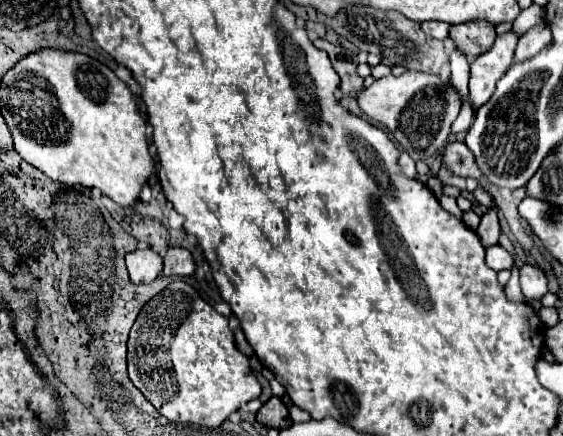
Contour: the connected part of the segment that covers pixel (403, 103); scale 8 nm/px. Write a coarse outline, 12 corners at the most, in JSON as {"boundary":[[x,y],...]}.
{"boundary":[[428,72],[358,94],[412,160],[442,150],[462,98]]}

